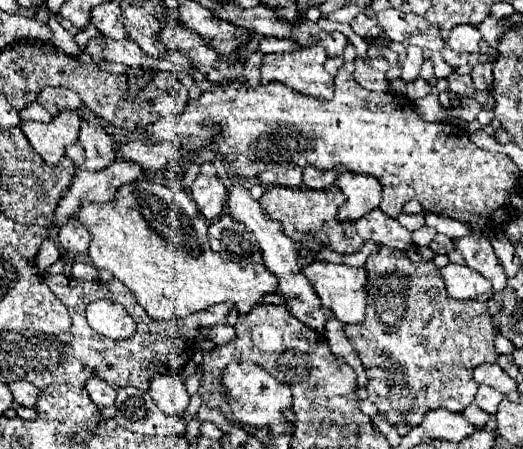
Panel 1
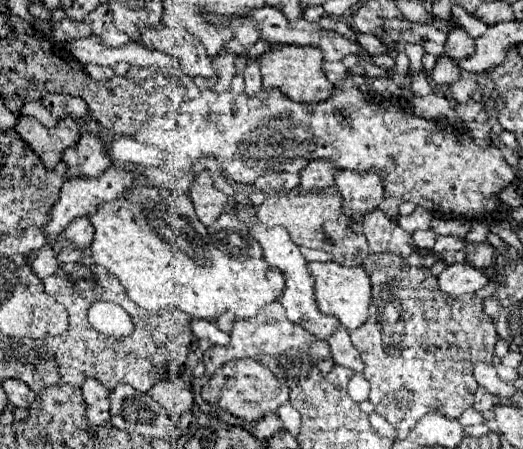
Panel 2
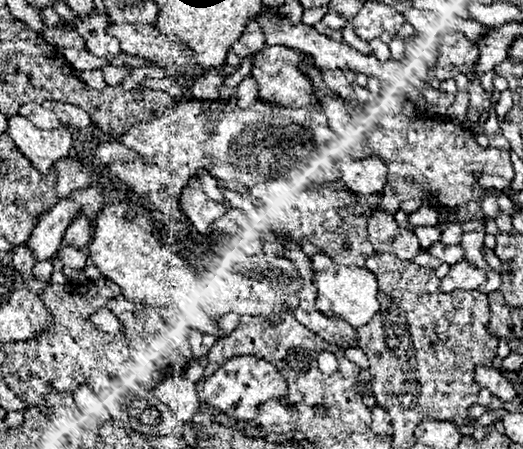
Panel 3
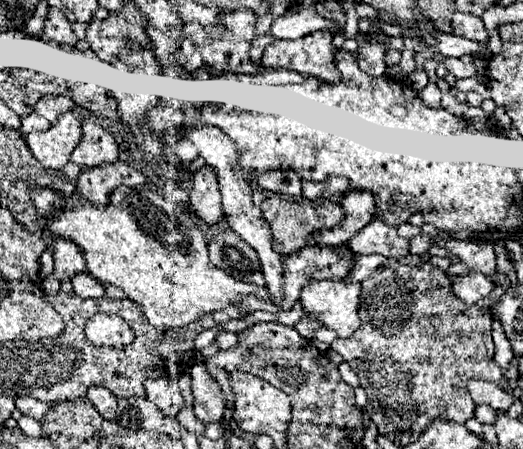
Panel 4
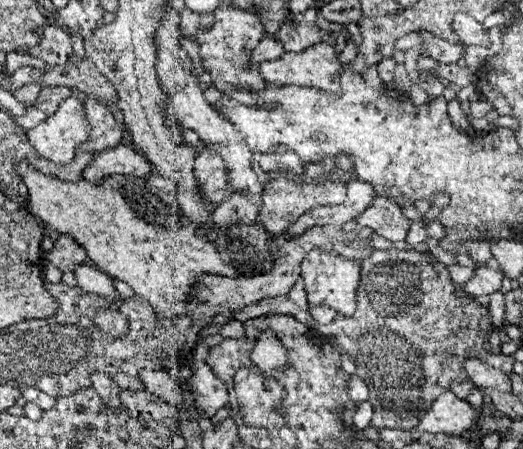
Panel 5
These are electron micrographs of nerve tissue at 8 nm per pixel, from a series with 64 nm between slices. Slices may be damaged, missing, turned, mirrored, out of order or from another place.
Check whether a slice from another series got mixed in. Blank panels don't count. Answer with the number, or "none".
none

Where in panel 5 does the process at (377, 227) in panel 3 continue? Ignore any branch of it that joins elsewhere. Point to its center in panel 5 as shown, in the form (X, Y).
(386, 216)

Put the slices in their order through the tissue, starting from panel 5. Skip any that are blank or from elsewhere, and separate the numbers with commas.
5, 4, 1, 2, 3

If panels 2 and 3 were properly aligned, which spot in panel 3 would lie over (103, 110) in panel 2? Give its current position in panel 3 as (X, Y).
(99, 114)

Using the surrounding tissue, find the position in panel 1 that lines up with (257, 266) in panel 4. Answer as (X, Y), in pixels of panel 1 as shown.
(259, 250)

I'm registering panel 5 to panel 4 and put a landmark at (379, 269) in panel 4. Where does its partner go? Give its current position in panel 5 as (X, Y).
(381, 253)

